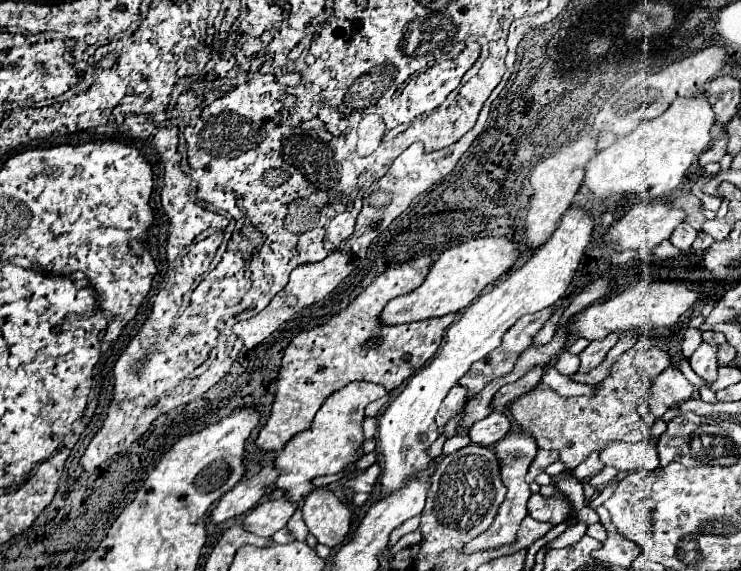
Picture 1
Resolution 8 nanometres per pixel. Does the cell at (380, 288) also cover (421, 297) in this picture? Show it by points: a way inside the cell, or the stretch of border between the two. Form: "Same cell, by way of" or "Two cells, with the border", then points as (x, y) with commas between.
Two cells, with the border (436, 258), (424, 283), (412, 293), (398, 296), (391, 302), (388, 302), (388, 305), (382, 312), (381, 321), (384, 324), (398, 325), (456, 313)

